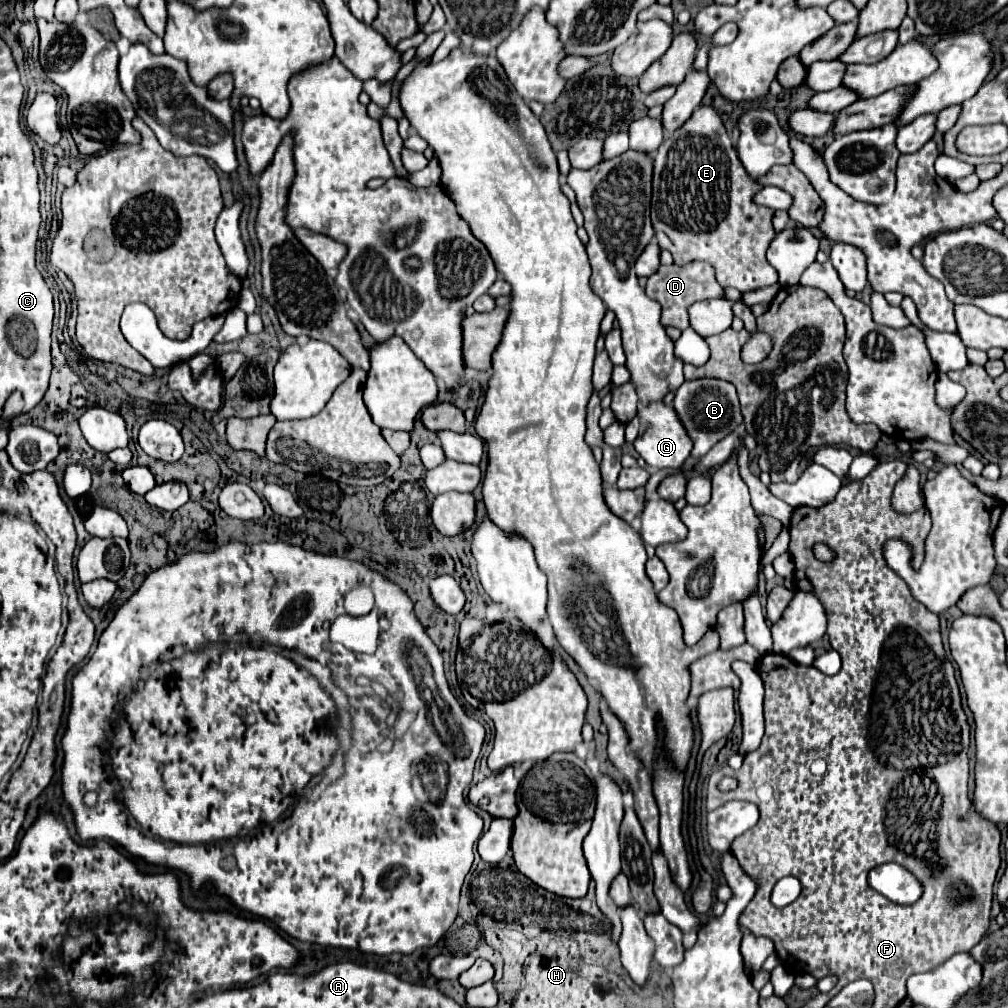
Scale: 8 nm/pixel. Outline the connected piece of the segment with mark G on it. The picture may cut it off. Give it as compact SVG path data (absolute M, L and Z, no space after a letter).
M652 402L652 404L640 404L640 408L650 410L650 422L644 430L644 434L640 434L634 440L634 448L636 452L646 460L648 466L652 468L680 468L686 458L690 456L692 450L692 442L690 436L686 434L676 410L672 406L668 406L666 402Z

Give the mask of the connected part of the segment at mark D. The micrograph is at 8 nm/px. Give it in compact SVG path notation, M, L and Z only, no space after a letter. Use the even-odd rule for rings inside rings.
M690 262L686 266L678 266L678 264L660 264L660 268L648 278L646 288L644 288L646 296L650 296L652 300L656 300L662 306L662 326L674 326L678 330L688 328L688 308L698 302L698 300L710 300L710 298L724 298L724 288L716 282L714 278L714 268L708 262Z

